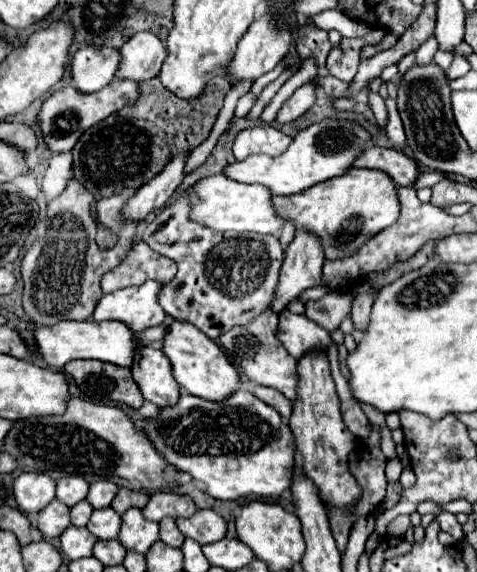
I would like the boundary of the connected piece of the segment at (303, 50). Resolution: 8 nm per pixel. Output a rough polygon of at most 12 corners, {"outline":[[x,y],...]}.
{"outline":[[297,26],[299,58],[317,58],[319,78],[327,76],[331,42],[325,30]]}

